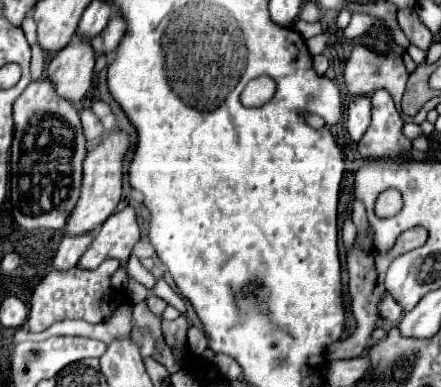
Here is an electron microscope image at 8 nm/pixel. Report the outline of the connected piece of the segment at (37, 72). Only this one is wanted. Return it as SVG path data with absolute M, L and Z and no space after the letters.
M34 45L32 47L32 79L40 79L44 75L44 61L46 61L46 53Z

